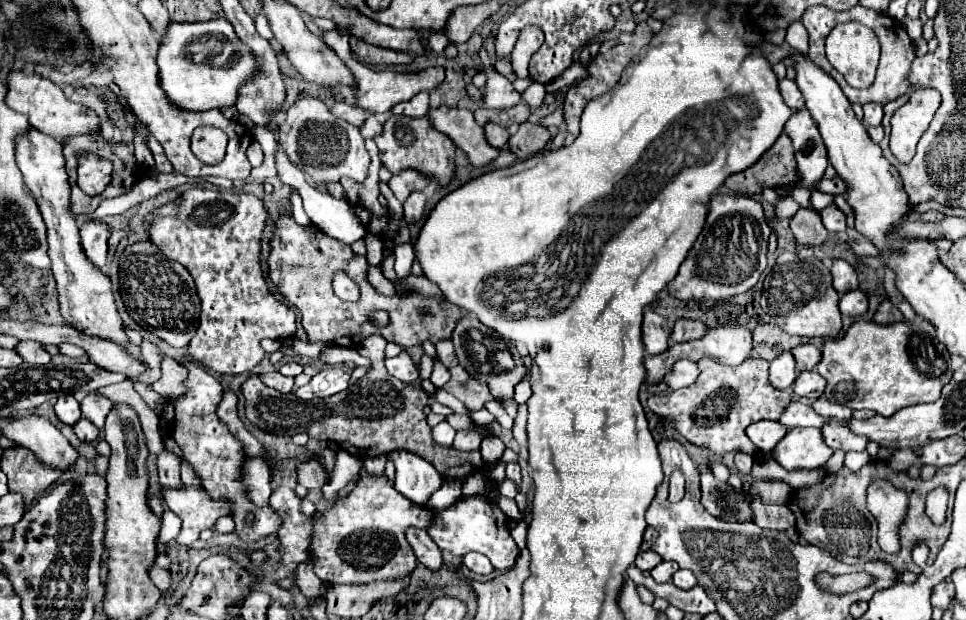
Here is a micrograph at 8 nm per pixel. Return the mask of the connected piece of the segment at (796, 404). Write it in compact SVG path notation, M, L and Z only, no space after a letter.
M793 400L789 404L789 408L783 412L783 416L779 418L779 422L787 428L795 428L795 426L823 426L827 418L821 418L817 416L809 404L801 402L801 400Z

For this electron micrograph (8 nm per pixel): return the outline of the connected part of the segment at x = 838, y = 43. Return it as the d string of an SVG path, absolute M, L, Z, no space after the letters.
M857 22L839 24L827 36L825 52L827 52L827 60L831 62L831 66L839 74L843 74L843 78L853 88L867 88L867 86L873 84L875 70L877 70L877 62L879 62L879 42L877 42L877 36L875 36L873 30L869 30L867 26L857 24Z

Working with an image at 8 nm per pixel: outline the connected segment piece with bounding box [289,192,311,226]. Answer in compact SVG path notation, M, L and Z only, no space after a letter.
M291 192L291 196L289 196L289 204L291 204L291 214L293 214L295 222L299 222L299 224L303 224L303 226L309 226L311 220L307 218L307 214L305 214L305 210L303 210L299 192Z

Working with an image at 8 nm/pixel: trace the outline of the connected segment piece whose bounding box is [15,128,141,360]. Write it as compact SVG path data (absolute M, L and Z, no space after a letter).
M31 128L29 134L21 136L17 140L17 166L23 172L25 186L31 190L33 198L39 204L39 210L43 214L43 220L47 224L47 240L49 240L49 258L53 262L51 270L57 280L57 292L59 292L59 304L61 304L61 316L65 322L83 334L99 336L105 340L113 340L123 344L135 358L141 360L141 352L137 346L129 342L125 336L121 318L117 316L113 292L111 292L111 280L105 272L95 270L87 258L83 258L83 246L79 246L79 228L75 222L75 214L71 214L71 202L69 202L69 178L65 174L65 158L61 154L61 144L57 144L51 136Z

